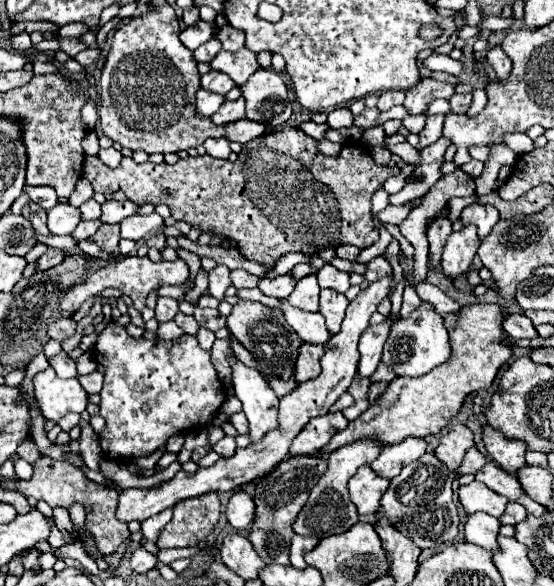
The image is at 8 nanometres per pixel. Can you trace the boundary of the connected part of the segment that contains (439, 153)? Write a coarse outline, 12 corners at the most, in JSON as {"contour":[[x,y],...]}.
{"contour":[[440,138],[420,152],[420,162],[404,188],[390,194],[392,206],[422,198],[443,176],[444,150]]}

